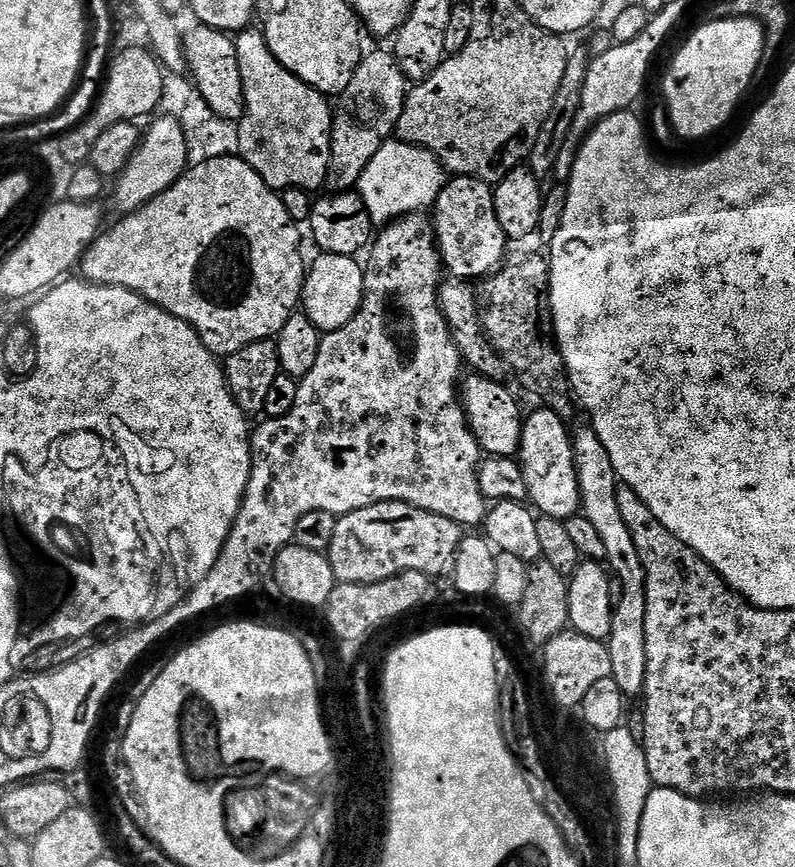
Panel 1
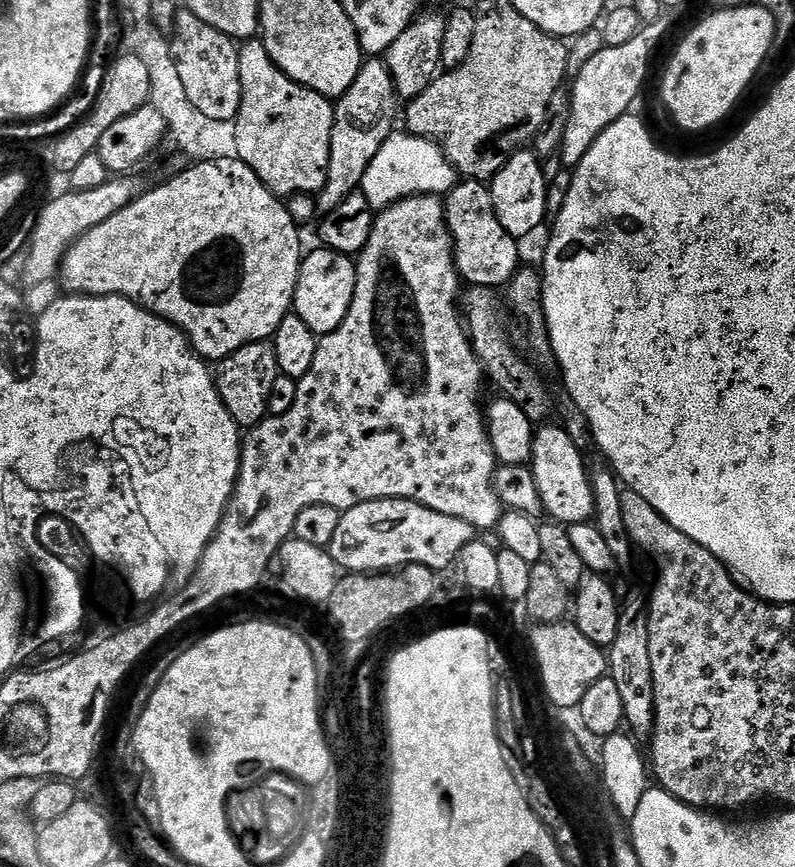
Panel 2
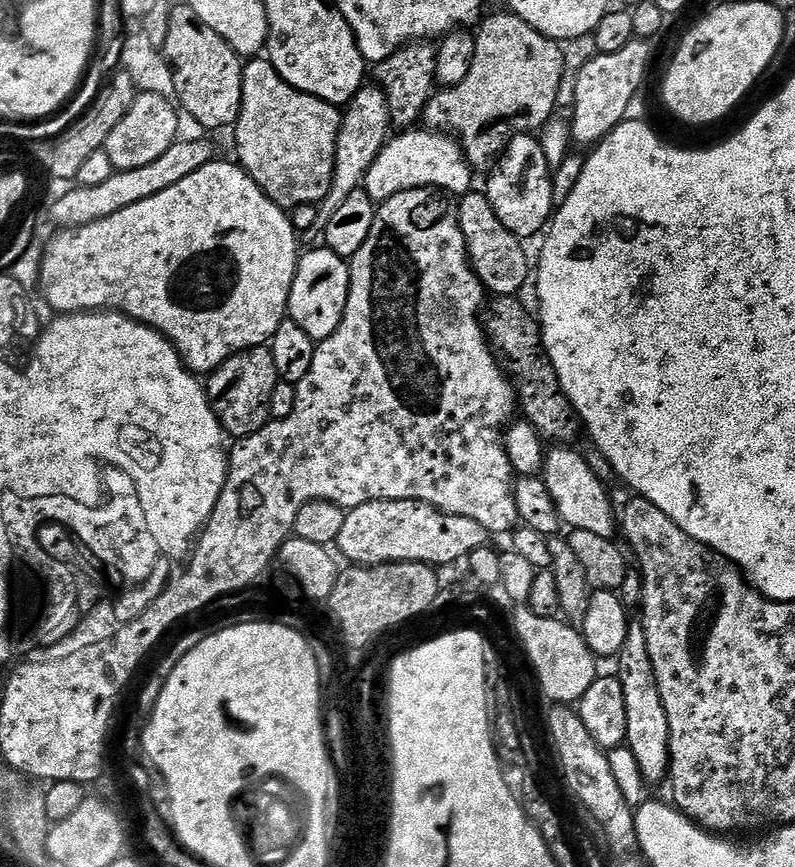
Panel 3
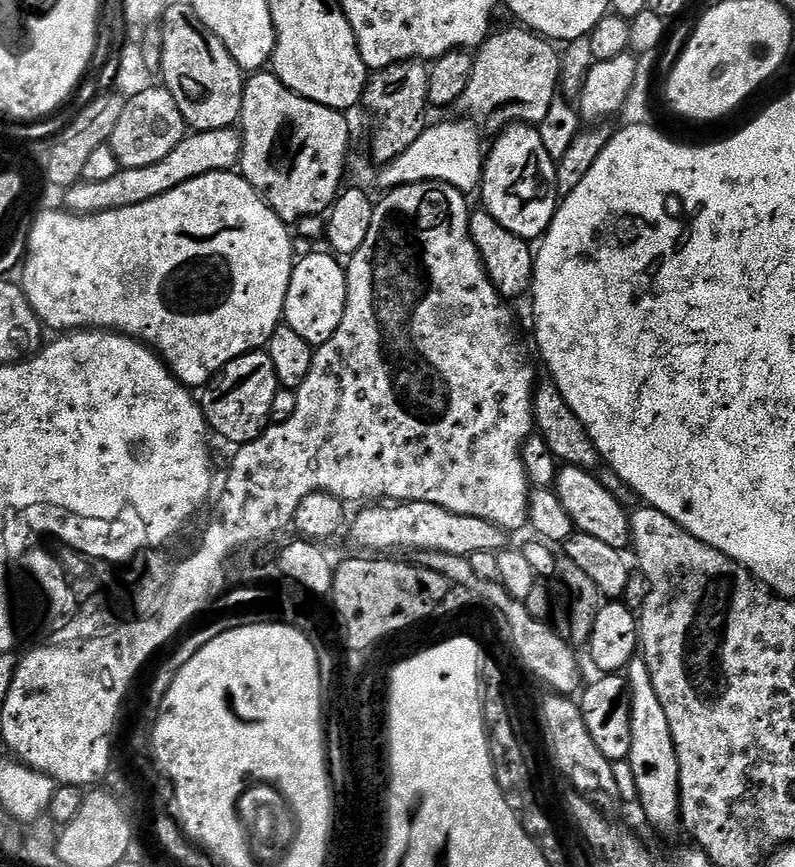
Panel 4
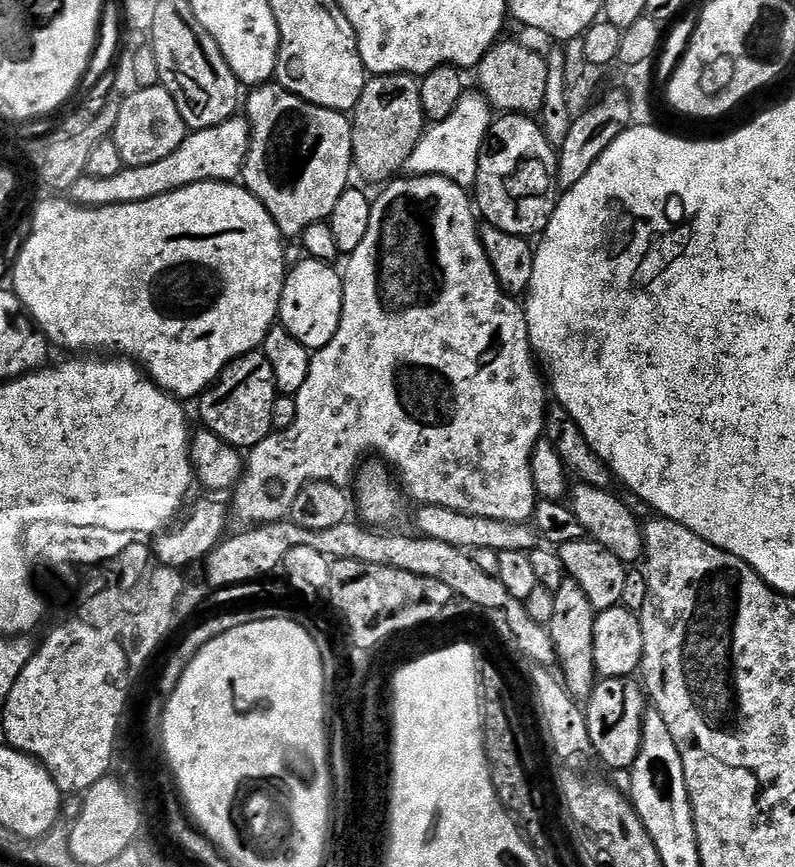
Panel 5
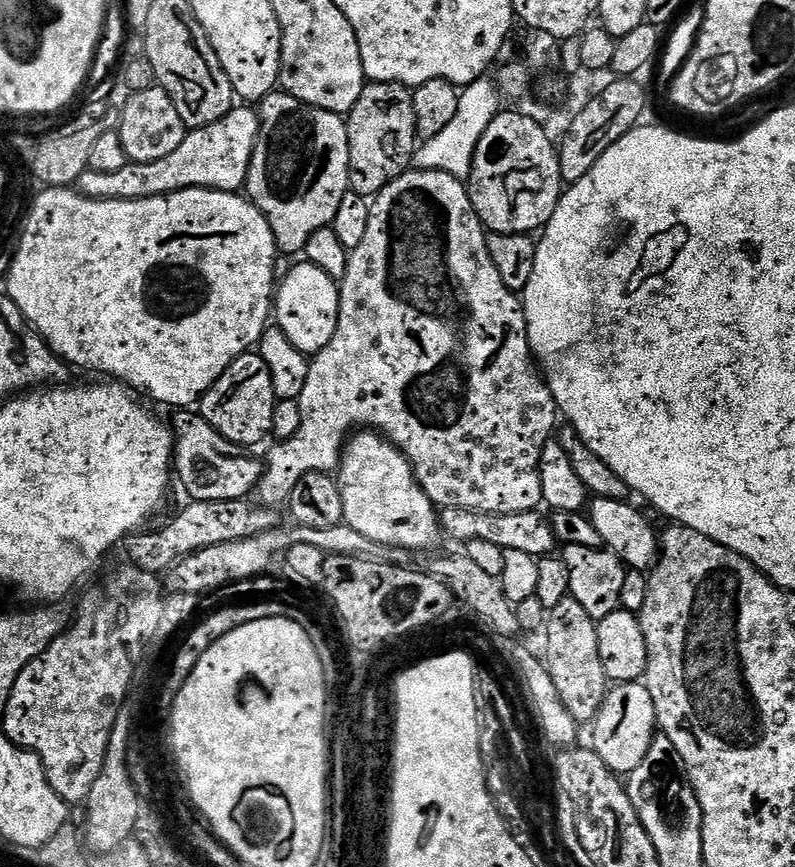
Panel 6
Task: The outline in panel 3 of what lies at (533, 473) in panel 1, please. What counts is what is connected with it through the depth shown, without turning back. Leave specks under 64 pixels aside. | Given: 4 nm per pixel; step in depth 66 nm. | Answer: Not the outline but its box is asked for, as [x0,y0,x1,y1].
[542,446,618,540]

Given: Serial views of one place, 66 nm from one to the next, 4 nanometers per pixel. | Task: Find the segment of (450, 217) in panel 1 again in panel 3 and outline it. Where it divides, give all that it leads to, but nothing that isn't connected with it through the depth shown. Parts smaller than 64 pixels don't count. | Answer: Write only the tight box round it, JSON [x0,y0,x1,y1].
[458,190,530,297]

